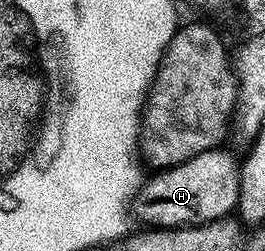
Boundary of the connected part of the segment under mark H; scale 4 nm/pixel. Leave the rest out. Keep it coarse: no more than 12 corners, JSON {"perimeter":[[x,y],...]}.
{"perimeter":[[226,147],[143,180],[133,216],[176,229],[229,218],[242,171]]}

